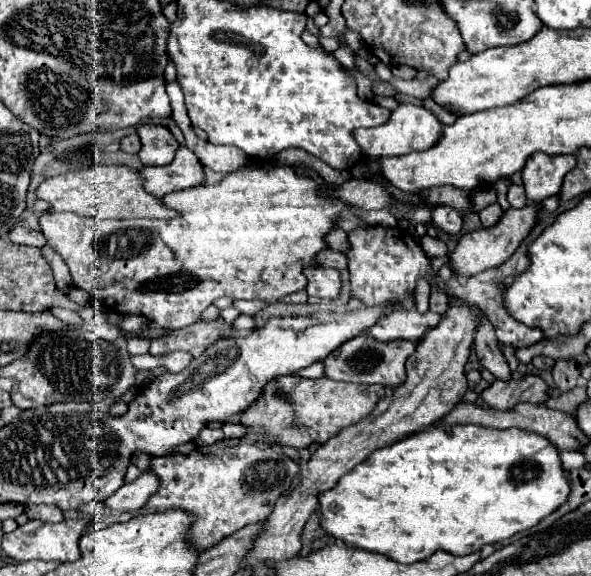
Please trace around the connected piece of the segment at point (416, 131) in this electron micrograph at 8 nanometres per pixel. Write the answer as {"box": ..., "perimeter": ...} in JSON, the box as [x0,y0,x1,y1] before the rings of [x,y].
{"box":[352,104,442,158],"perimeter":[[[400,104],[396,110],[390,112],[390,118],[384,124],[374,128],[358,128],[354,130],[352,136],[362,148],[362,154],[370,158],[378,158],[378,156],[402,156],[412,150],[426,150],[434,146],[438,134],[442,134],[442,124],[432,112],[428,112],[424,106]]]}

